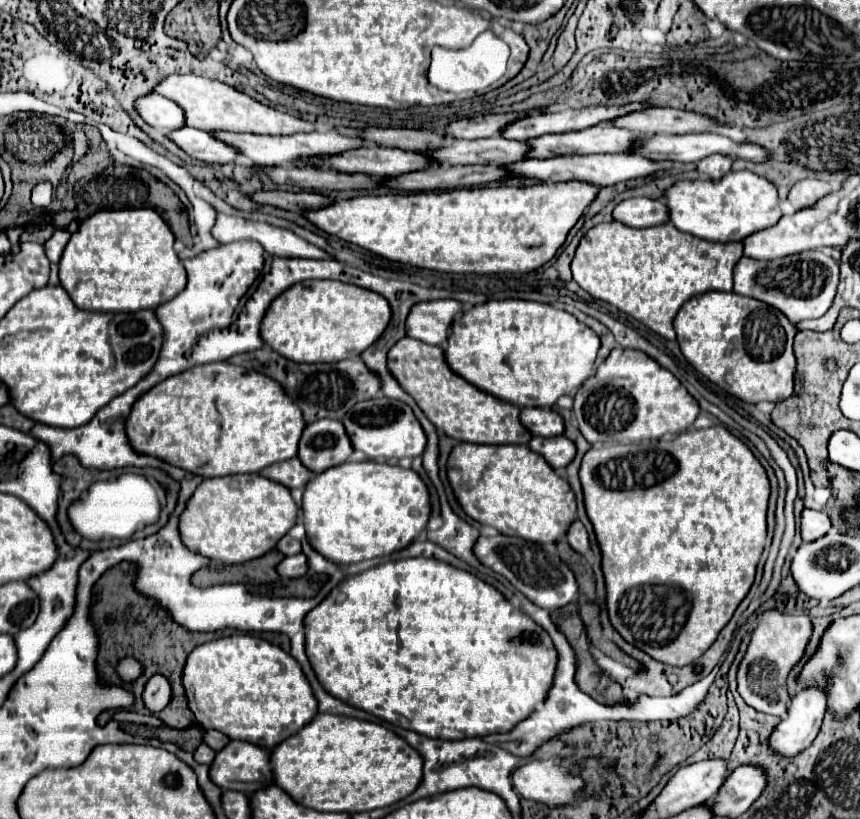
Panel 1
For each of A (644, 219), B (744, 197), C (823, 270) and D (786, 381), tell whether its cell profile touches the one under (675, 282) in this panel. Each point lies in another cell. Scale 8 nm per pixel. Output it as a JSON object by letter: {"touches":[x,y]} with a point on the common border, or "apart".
{"A":{"touches":[640,226]},"B":{"touches":[701,238]},"C":{"touches":[732,273]},"D":{"touches":[690,298]}}

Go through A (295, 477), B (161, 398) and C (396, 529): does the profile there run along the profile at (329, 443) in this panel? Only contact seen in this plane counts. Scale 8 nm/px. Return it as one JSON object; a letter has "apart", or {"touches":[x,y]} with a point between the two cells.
{"A":{"touches":[303,465]},"B":{"touches":[299,439]},"C":{"touches":[333,466]}}

